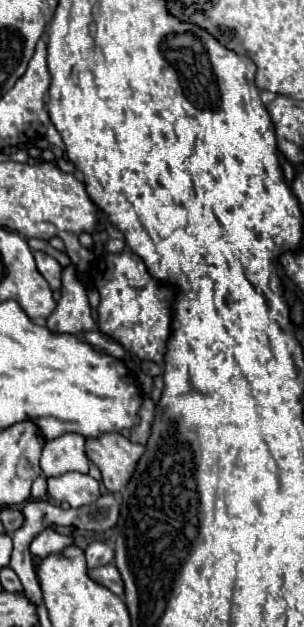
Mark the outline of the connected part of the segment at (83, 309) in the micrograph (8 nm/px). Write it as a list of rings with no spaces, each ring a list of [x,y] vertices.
[[[72,263],[62,269],[62,297],[48,317],[48,329],[72,335],[99,329],[92,319],[86,285],[78,279]]]

